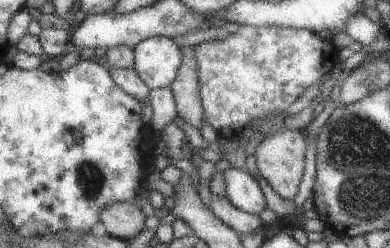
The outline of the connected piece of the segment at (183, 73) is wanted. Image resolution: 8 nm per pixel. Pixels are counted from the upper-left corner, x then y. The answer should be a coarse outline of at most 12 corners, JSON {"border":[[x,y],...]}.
{"border":[[194,46],[179,47],[169,85],[175,115],[199,129],[203,111]]}

